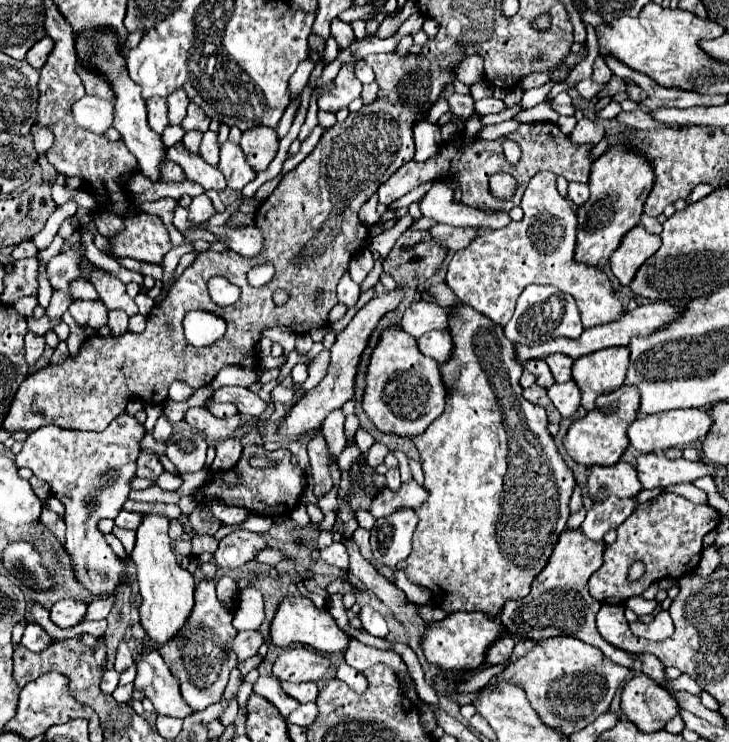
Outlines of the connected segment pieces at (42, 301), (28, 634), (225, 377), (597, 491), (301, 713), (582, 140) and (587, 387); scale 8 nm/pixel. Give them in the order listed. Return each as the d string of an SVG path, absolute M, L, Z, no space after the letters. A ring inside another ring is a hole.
M40 263L38 268L38 284L39 290L37 293L38 304L47 309L52 296L53 289L46 276L46 265Z
M27 622L25 632L23 632L23 640L21 640L21 644L23 644L25 648L29 648L31 652L41 652L43 648L49 646L49 642L51 642L49 634L47 634L39 624Z
M225 366L211 382L213 390L219 390L223 386L242 386L248 388L259 380L263 373L263 368L257 370L247 370L247 368L237 368L237 366Z
M621 460L609 468L593 466L587 478L587 488L593 502L601 502L609 496L633 498L641 492L641 482L637 478L635 466Z
M309 702L309 704L301 704L301 708L297 708L297 712L293 712L293 716L289 716L287 722L299 726L311 726L315 720L317 720L317 704Z
M579 120L575 130L569 134L569 140L571 144L597 144L599 140L603 138L603 126L599 126L597 122L591 122L591 120Z
M625 346L605 348L581 356L573 362L573 380L581 388L581 406L595 408L597 396L617 390L629 366L629 350Z

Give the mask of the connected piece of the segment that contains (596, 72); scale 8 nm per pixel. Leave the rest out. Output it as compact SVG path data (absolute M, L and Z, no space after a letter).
M599 56L599 58L595 60L595 64L593 64L593 76L591 76L591 80L597 82L597 84L601 84L601 86L605 86L605 84L611 80L611 76L613 76L611 68L609 68L609 66L605 64L605 60Z

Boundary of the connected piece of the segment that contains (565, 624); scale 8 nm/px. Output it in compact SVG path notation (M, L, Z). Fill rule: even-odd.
M565 530L553 548L549 564L535 576L531 592L519 600L507 600L499 620L503 628L509 632L509 636L513 636L515 640L541 642L553 636L573 636L591 646L597 646L615 664L621 664L629 670L639 670L649 678L653 678L657 684L661 684L665 680L665 674L663 674L663 664L657 656L631 654L621 648L615 648L613 644L603 640L603 636L595 626L595 616L601 608L601 602L589 594L587 580L597 568L601 568L603 550L605 544L593 544L593 540L585 540L585 536L581 536L581 530Z

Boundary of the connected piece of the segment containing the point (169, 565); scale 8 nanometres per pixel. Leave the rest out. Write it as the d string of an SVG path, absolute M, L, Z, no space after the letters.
M153 514L145 516L137 528L137 542L131 552L131 558L137 564L137 582L143 596L143 602L139 606L141 626L157 644L167 644L173 640L185 628L195 606L195 580L191 572L179 566L167 530L169 518Z

